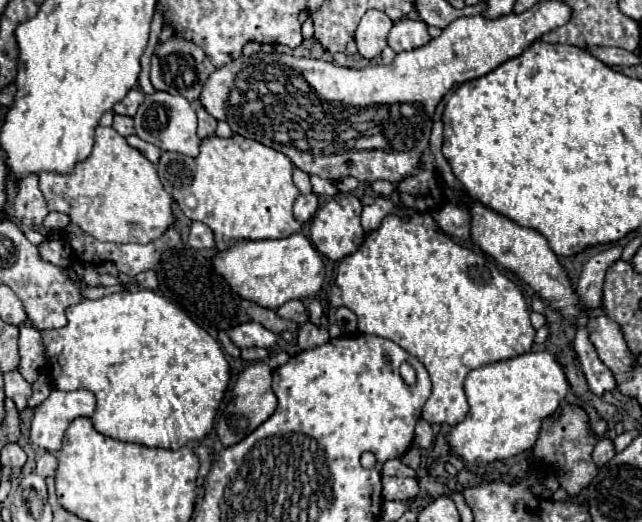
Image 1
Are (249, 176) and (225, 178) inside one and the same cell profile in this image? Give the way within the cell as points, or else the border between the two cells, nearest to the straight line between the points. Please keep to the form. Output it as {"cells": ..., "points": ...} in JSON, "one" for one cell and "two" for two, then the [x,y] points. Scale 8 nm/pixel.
{"cells":"one","points":[[246,186],[223,185]]}

